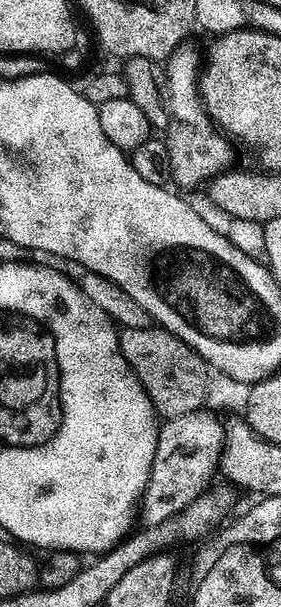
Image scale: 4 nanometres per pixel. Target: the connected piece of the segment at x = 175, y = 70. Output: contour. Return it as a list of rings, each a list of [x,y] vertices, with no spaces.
[[[183,43],[170,54],[164,65],[166,71],[166,90],[170,96],[170,116],[175,122],[164,130],[164,140],[170,156],[170,176],[179,190],[194,189],[197,185],[205,186],[220,173],[231,168],[234,161],[234,149],[225,141],[218,125],[211,120],[200,92],[200,55]]]

